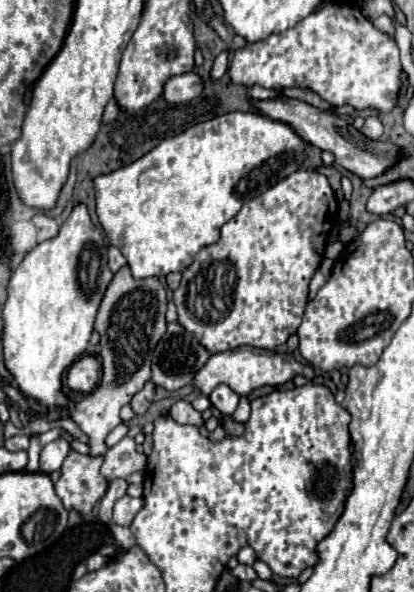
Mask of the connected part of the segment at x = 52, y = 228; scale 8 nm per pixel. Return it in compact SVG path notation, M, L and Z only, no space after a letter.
M44 213L34 215L34 217L32 217L32 223L34 223L36 229L38 229L38 241L52 239L52 237L58 233L58 229L60 229L60 223L58 223L56 219L44 215Z

